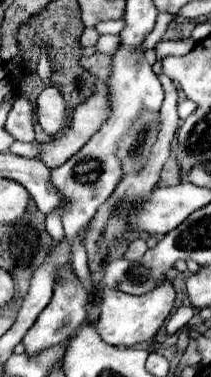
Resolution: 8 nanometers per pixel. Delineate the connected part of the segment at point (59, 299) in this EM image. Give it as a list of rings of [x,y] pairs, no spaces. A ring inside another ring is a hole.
[[[66,265],[66,269],[62,269],[62,273],[58,275],[58,285],[54,287],[54,297],[52,297],[50,305],[44,309],[44,313],[36,319],[36,323],[30,327],[30,331],[22,339],[22,343],[26,347],[24,353],[28,357],[34,357],[34,355],[42,353],[44,349],[50,349],[54,345],[64,343],[84,323],[84,319],[86,319],[86,299],[88,299],[86,289],[76,279],[70,265]]]

